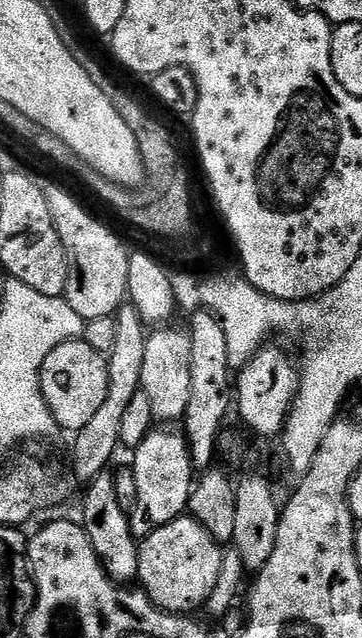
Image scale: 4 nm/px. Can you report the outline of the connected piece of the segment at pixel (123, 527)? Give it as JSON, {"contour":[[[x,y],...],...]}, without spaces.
{"contour":[[[114,473],[98,474],[95,479],[86,483],[84,490],[87,491],[83,494],[81,525],[93,552],[97,552],[99,562],[112,580],[120,584],[134,583],[139,577],[139,542],[131,531],[128,511],[123,510],[117,501]]]}

